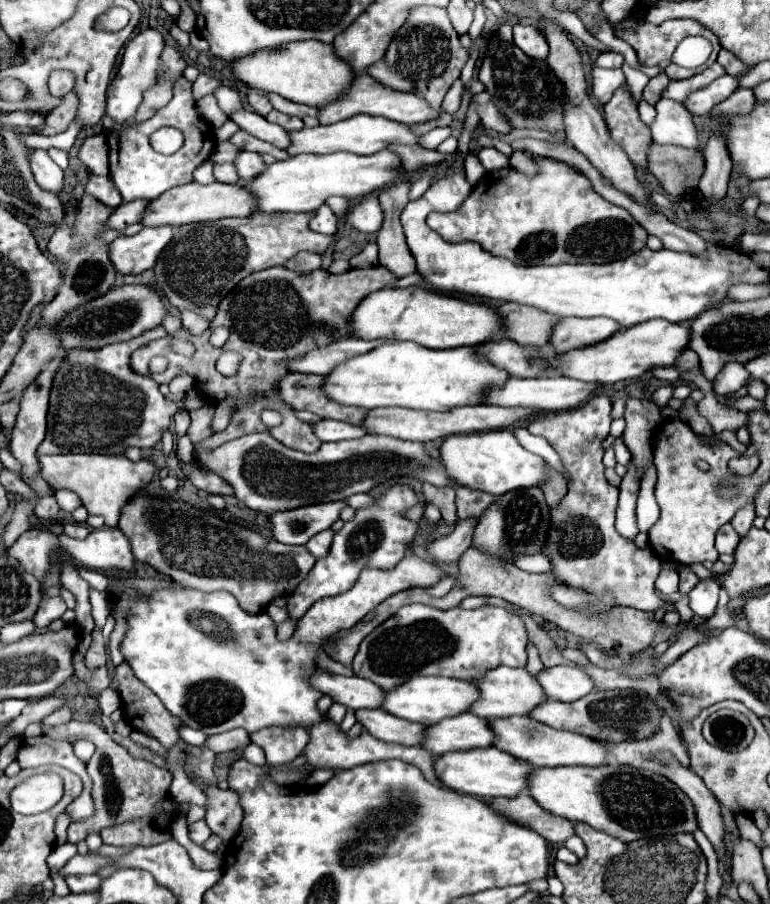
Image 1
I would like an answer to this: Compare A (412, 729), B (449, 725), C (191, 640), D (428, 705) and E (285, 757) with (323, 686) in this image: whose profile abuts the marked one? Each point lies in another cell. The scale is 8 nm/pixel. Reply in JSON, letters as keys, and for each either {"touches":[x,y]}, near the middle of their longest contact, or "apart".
{"A":{"touches":[367,708]},"B":"apart","C":{"touches":[311,685]},"D":{"touches":[382,697]},"E":"apart"}

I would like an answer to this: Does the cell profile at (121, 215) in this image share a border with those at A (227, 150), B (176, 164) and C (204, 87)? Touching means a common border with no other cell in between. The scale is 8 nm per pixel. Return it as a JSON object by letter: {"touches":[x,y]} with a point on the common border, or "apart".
{"A":"apart","B":{"touches":[136,199]},"C":"apart"}

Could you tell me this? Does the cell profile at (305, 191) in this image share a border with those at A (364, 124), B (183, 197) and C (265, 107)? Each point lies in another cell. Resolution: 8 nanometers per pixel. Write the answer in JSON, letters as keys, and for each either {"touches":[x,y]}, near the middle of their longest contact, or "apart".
{"A":{"touches":[339,151]},"B":{"touches":[250,195]},"C":"apart"}

